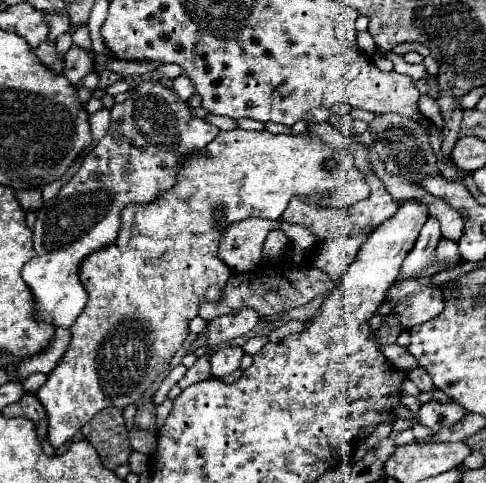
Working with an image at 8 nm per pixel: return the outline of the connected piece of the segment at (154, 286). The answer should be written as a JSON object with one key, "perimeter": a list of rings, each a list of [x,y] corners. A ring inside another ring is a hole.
{"perimeter":[[[232,129],[232,131],[220,131],[218,137],[208,143],[206,153],[192,153],[184,159],[184,163],[180,163],[176,167],[176,183],[174,187],[170,187],[168,191],[162,191],[154,201],[150,203],[130,203],[122,209],[120,213],[120,231],[114,243],[110,243],[108,247],[102,247],[94,253],[90,253],[82,263],[80,263],[80,281],[84,285],[84,289],[88,291],[88,303],[84,307],[84,311],[80,313],[80,317],[76,319],[76,323],[70,327],[72,339],[70,345],[64,353],[64,357],[58,361],[58,365],[48,373],[46,383],[36,391],[36,397],[40,399],[40,403],[44,405],[46,413],[48,413],[48,441],[54,449],[58,449],[62,443],[66,443],[68,439],[72,439],[98,411],[110,407],[110,405],[130,405],[136,403],[144,391],[150,387],[150,383],[168,369],[168,363],[172,359],[172,355],[182,347],[186,335],[188,335],[188,323],[190,319],[194,319],[198,315],[198,307],[202,303],[212,303],[212,301],[220,301],[222,293],[224,293],[224,285],[228,281],[228,277],[232,275],[230,267],[224,265],[224,261],[218,257],[218,245],[220,239],[224,235],[224,229],[228,229],[228,225],[250,219],[250,217],[272,217],[272,219],[280,219],[284,209],[288,207],[288,201],[296,195],[308,197],[312,203],[320,203],[320,205],[334,205],[334,207],[350,207],[352,203],[368,197],[370,187],[366,185],[366,181],[362,179],[364,175],[354,167],[354,157],[344,153],[344,149],[332,149],[330,145],[318,141],[316,137],[308,139],[306,133],[304,135],[272,135],[266,129],[264,131],[244,131],[244,129]],[[326,191],[338,191],[338,201],[318,201],[320,193]]]}

